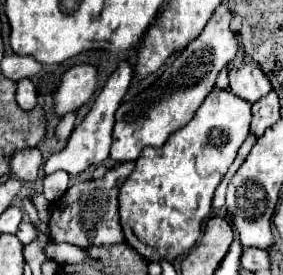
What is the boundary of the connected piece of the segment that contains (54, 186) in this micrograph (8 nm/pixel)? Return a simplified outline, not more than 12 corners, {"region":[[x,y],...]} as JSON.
{"region":[[64,171],[44,175],[44,195],[60,199],[68,189]]}

